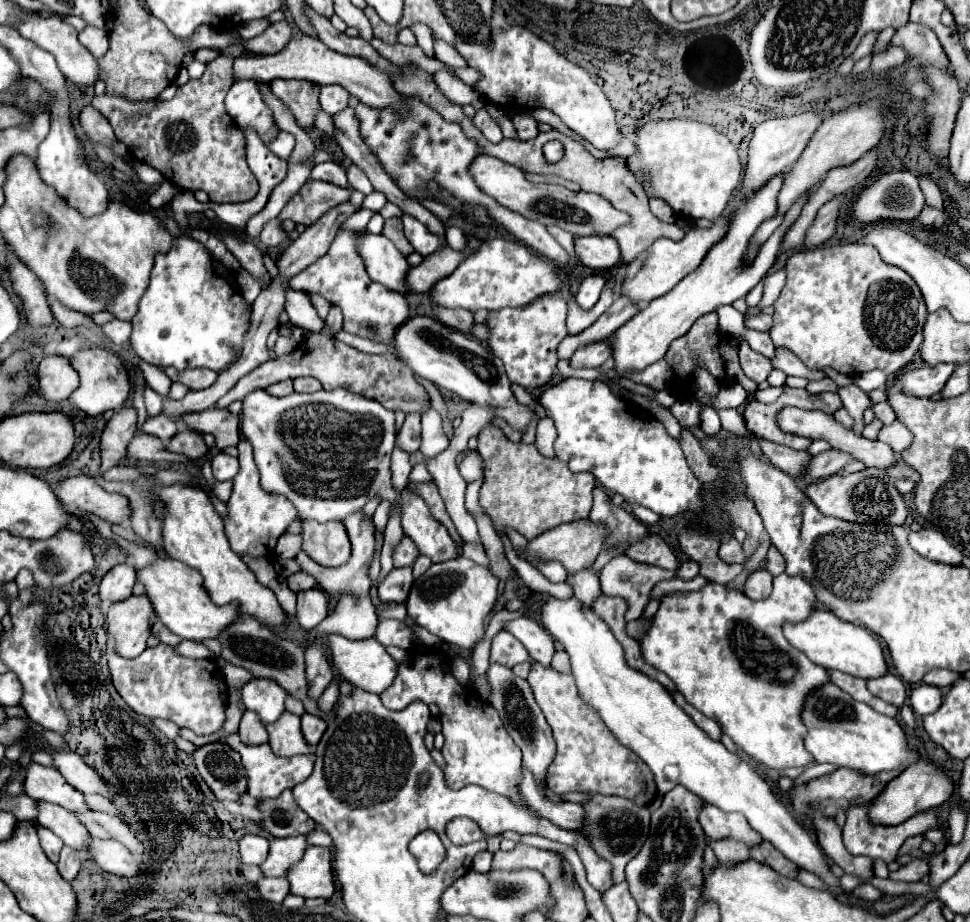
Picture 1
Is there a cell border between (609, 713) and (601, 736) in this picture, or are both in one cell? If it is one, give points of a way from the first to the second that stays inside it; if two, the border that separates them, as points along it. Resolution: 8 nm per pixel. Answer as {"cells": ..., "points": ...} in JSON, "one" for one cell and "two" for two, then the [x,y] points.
{"cells":"two","points":[[578,689],[582,700],[598,713],[600,720],[610,729],[610,732],[619,740],[619,743],[630,748],[636,756]]}

